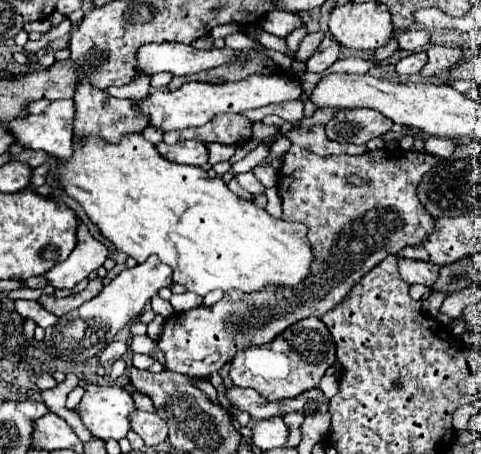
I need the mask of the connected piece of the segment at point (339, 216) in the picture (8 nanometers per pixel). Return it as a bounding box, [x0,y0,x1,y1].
[159,145,443,377]

